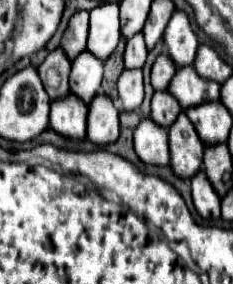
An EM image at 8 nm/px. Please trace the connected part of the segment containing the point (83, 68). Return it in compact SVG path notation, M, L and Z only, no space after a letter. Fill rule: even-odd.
M83 50L73 60L73 70L69 78L71 92L89 104L89 100L99 92L101 78L103 78L103 60L91 54L89 50Z

